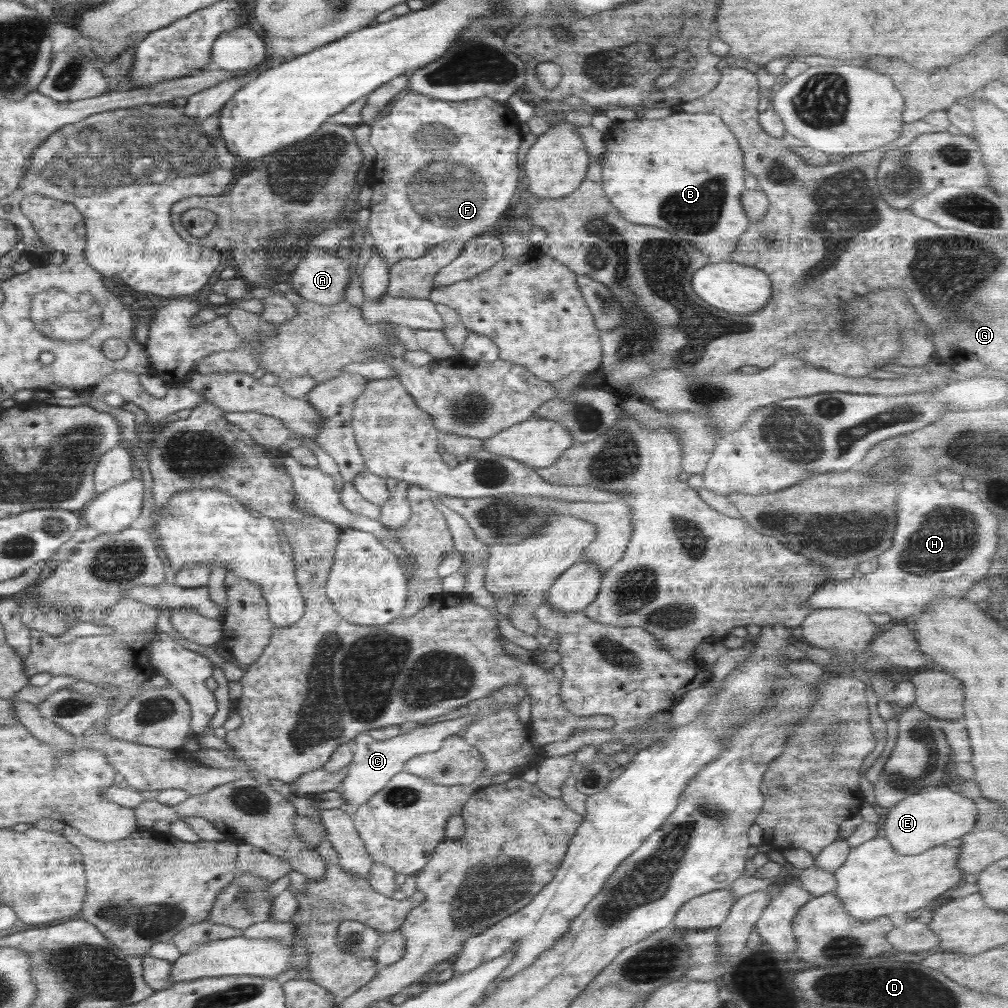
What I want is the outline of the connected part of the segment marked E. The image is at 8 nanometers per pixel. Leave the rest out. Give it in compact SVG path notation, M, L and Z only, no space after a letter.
M928 782L920 792L908 795L907 798L897 802L882 814L880 835L888 839L898 854L914 856L932 846L938 846L948 840L956 840L965 834L974 833L979 826L980 811L981 809L973 800L970 800L969 796L960 796L946 786Z

